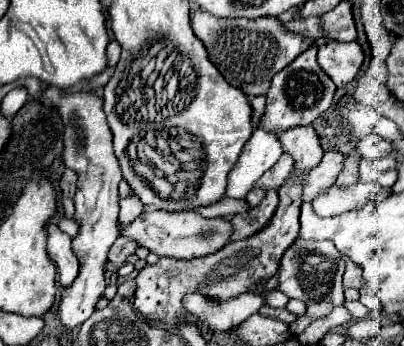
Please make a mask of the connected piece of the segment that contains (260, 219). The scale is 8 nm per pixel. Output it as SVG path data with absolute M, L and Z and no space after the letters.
M272 188L266 192L264 200L256 208L250 208L248 212L232 218L232 224L236 226L236 234L232 234L232 240L240 240L252 236L256 230L262 230L262 226L266 226L266 222L272 218L276 206L278 206L278 190Z

